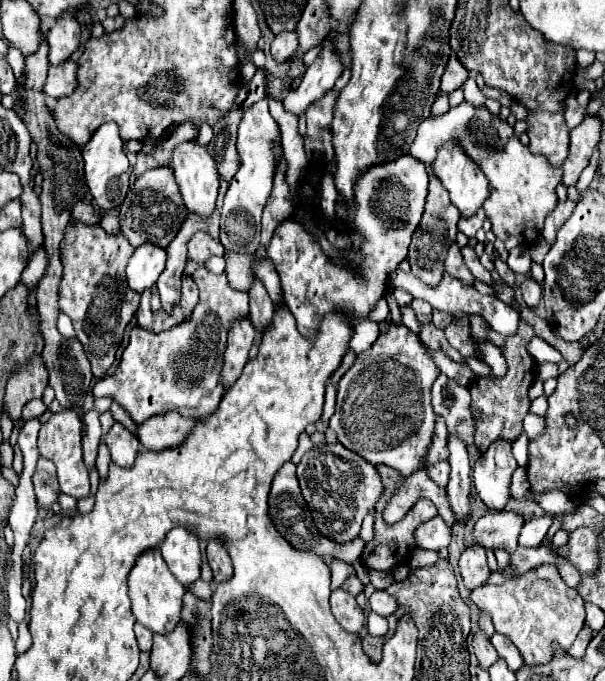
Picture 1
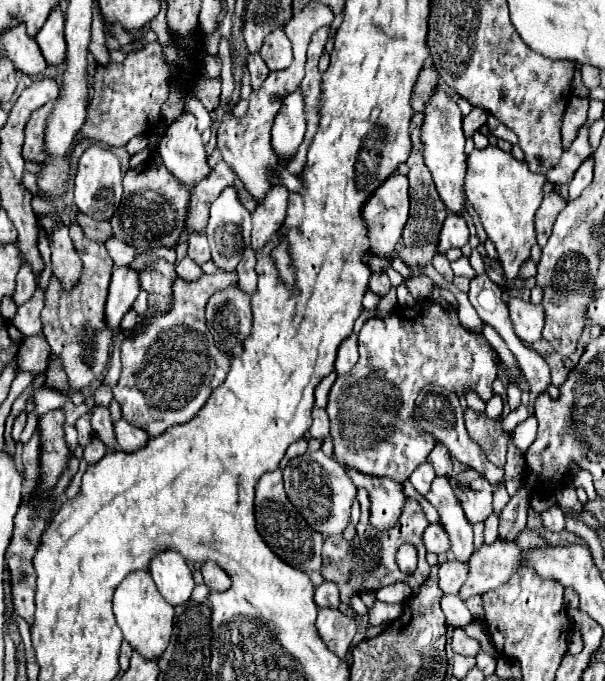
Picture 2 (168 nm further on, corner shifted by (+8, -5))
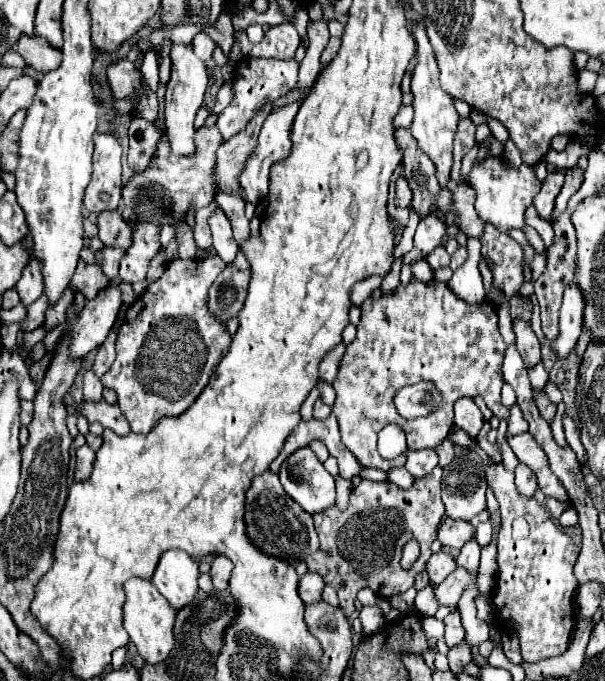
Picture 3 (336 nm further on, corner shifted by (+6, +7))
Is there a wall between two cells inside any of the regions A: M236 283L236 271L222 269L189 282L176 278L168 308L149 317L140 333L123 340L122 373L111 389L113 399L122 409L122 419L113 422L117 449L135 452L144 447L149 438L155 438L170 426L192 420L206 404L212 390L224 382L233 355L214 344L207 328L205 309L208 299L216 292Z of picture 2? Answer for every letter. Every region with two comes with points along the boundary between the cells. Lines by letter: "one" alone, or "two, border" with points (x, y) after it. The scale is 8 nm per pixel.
A: two, border (122, 419), (140, 427), (148, 438)

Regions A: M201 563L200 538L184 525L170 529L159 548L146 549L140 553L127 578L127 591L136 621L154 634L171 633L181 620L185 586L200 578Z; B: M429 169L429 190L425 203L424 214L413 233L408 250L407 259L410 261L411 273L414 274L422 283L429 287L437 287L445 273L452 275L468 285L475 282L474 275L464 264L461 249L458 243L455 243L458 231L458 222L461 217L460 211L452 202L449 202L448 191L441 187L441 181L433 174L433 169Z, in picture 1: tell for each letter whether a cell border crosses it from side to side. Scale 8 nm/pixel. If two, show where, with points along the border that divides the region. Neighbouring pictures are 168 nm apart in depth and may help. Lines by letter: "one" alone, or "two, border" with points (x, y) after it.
A: two, border (159, 547), (169, 571), (180, 583), (185, 585)
B: two, border (454, 242), (449, 246), (444, 256), (445, 272)

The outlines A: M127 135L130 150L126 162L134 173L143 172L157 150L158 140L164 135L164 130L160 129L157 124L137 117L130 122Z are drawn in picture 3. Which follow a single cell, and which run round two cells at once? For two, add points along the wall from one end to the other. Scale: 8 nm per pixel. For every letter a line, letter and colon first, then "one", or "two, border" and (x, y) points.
A: one

